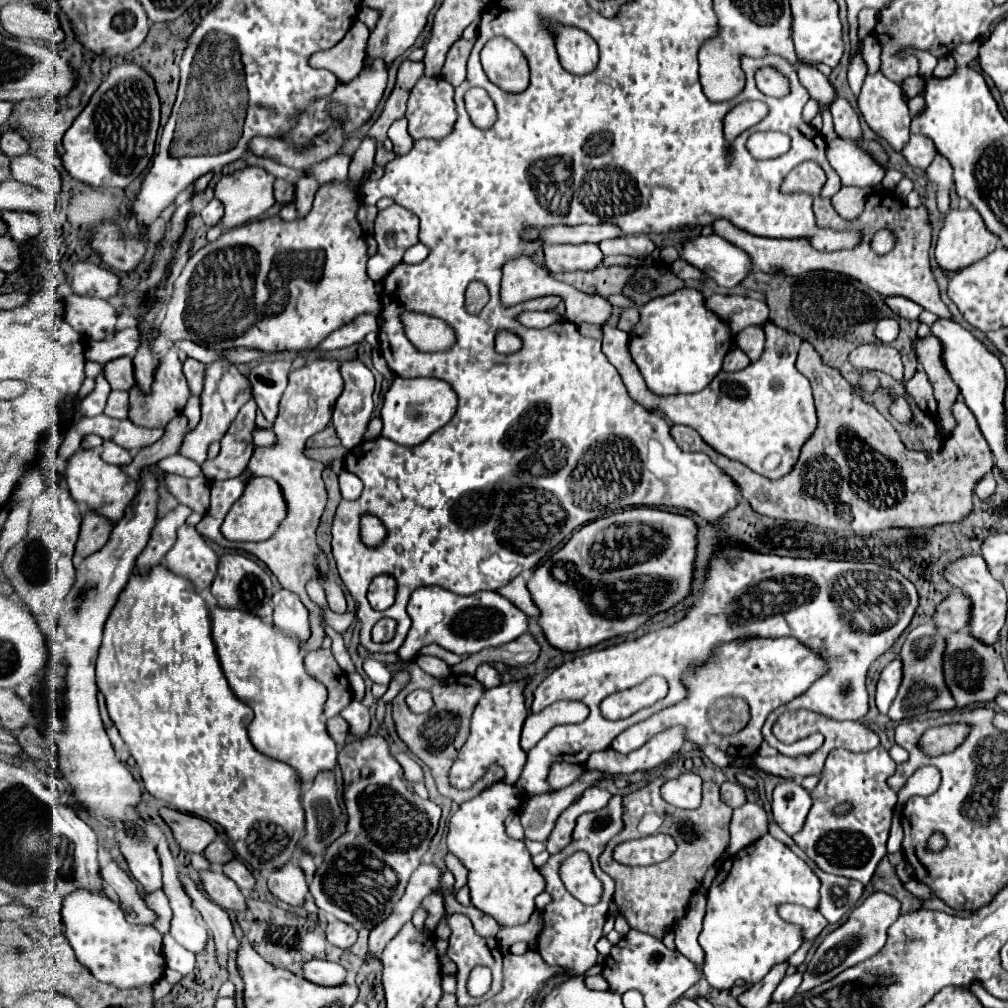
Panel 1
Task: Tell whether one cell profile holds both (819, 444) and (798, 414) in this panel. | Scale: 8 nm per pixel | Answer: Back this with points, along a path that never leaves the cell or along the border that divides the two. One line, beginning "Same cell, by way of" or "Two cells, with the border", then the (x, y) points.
Two cells, with the border (791, 472), (794, 465), (799, 461), (802, 447), (811, 439), (812, 433), (815, 433), (816, 425), (818, 425), (812, 388), (807, 377), (803, 375)

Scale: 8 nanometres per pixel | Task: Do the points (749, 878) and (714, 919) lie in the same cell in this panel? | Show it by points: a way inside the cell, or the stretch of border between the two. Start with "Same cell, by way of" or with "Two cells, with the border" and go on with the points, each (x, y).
Same cell, by way of (732, 901)

